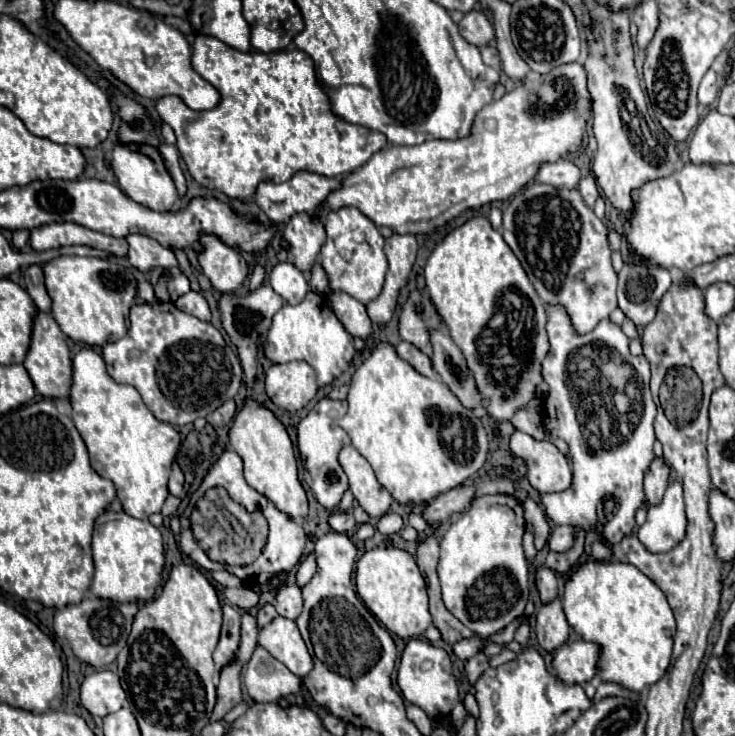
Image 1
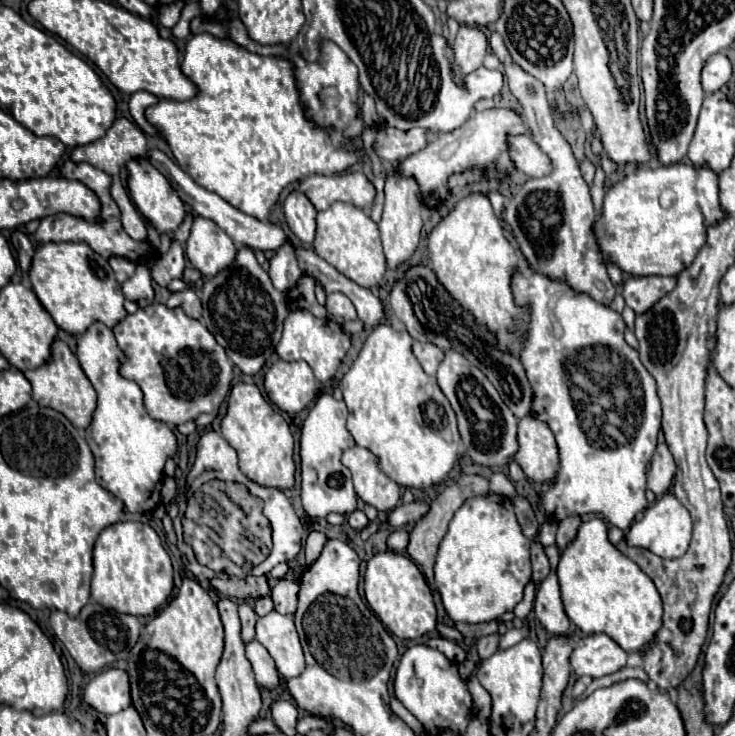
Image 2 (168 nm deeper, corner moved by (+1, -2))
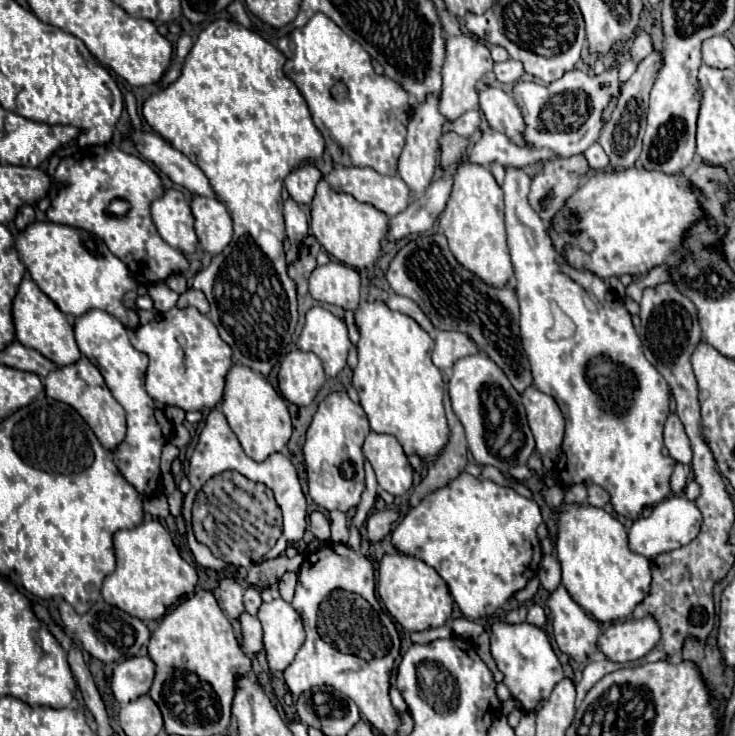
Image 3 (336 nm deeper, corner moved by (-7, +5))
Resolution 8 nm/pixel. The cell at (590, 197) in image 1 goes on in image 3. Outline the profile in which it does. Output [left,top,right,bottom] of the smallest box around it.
[584,144,610,170]

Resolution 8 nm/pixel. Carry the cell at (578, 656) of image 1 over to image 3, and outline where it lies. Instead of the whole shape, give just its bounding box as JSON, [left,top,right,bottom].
[598,616,660,662]

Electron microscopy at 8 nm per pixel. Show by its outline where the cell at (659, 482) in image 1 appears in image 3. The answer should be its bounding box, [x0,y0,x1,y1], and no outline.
[664,412,692,464]

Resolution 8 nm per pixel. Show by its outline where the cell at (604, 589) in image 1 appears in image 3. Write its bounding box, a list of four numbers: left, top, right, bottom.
[556,504,650,622]

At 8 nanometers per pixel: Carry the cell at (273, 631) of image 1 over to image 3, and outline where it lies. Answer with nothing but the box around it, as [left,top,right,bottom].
[258,598,304,670]

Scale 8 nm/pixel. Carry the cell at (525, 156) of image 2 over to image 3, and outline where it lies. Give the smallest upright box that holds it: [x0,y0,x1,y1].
[478,86,526,146]

